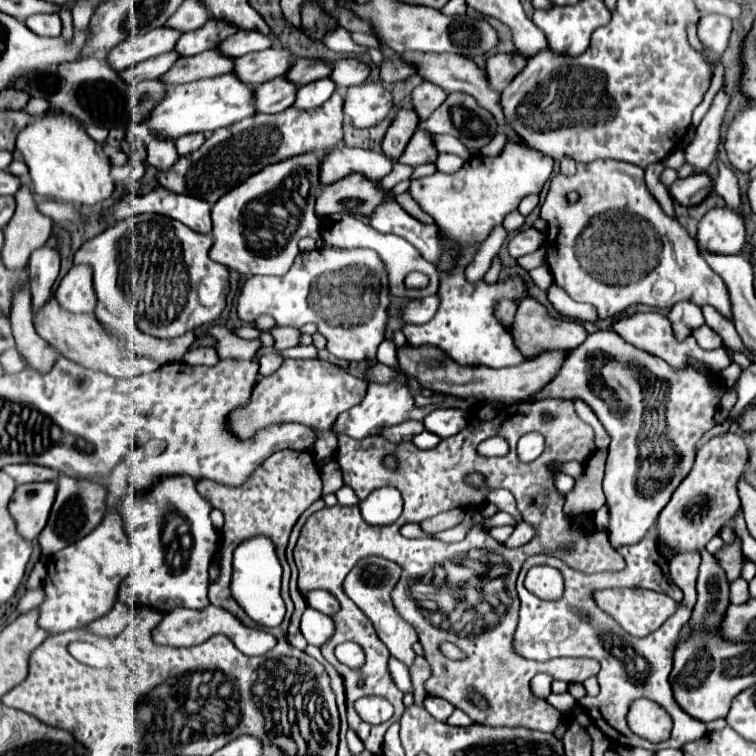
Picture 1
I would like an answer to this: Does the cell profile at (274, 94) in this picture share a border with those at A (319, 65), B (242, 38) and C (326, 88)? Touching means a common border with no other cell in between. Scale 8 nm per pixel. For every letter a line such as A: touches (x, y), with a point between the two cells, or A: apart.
A: touches (291, 80)
B: apart
C: touches (296, 94)

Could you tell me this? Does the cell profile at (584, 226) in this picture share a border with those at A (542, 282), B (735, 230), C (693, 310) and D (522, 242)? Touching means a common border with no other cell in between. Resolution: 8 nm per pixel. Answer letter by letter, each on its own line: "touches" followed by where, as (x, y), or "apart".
A: touches (550, 271)
B: touches (697, 244)
C: touches (681, 300)
D: touches (543, 240)

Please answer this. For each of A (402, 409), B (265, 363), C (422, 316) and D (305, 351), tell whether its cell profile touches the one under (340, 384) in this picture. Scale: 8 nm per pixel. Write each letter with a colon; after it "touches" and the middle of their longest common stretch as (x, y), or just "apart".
A: touches (349, 408)
B: touches (276, 369)
C: apart
D: touches (301, 358)

